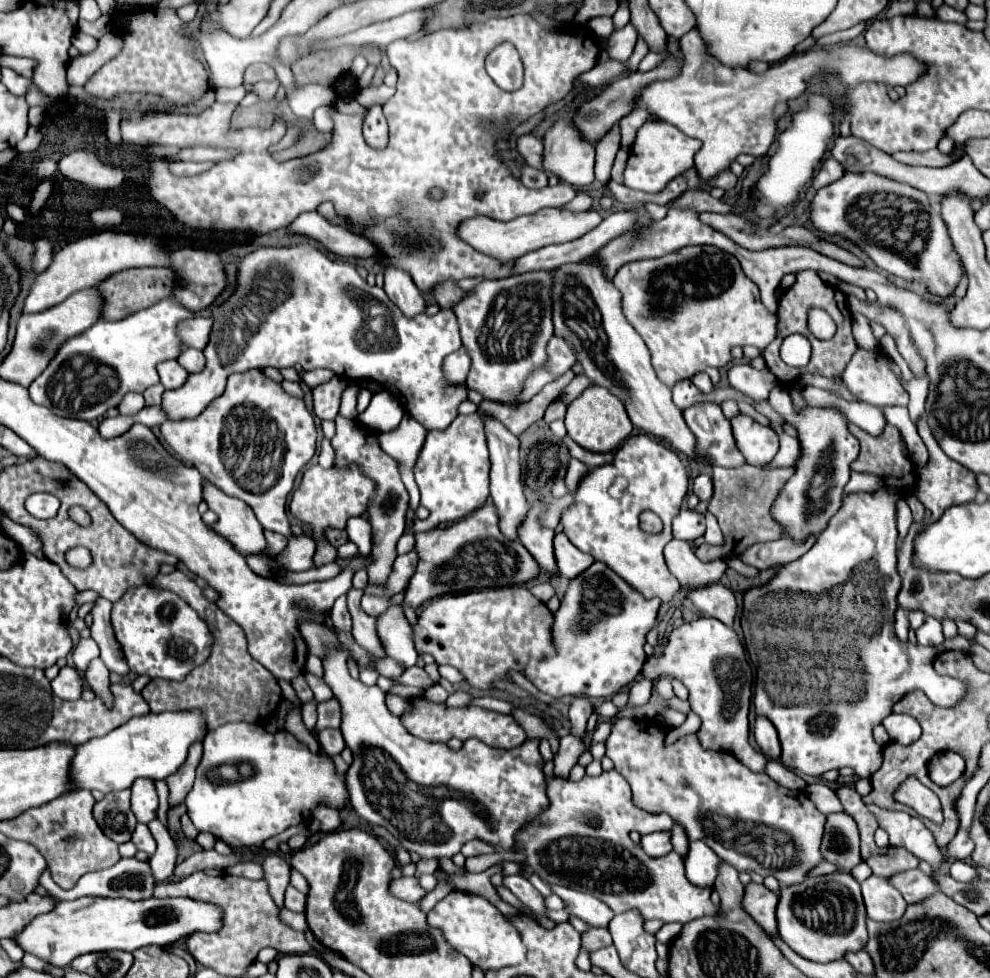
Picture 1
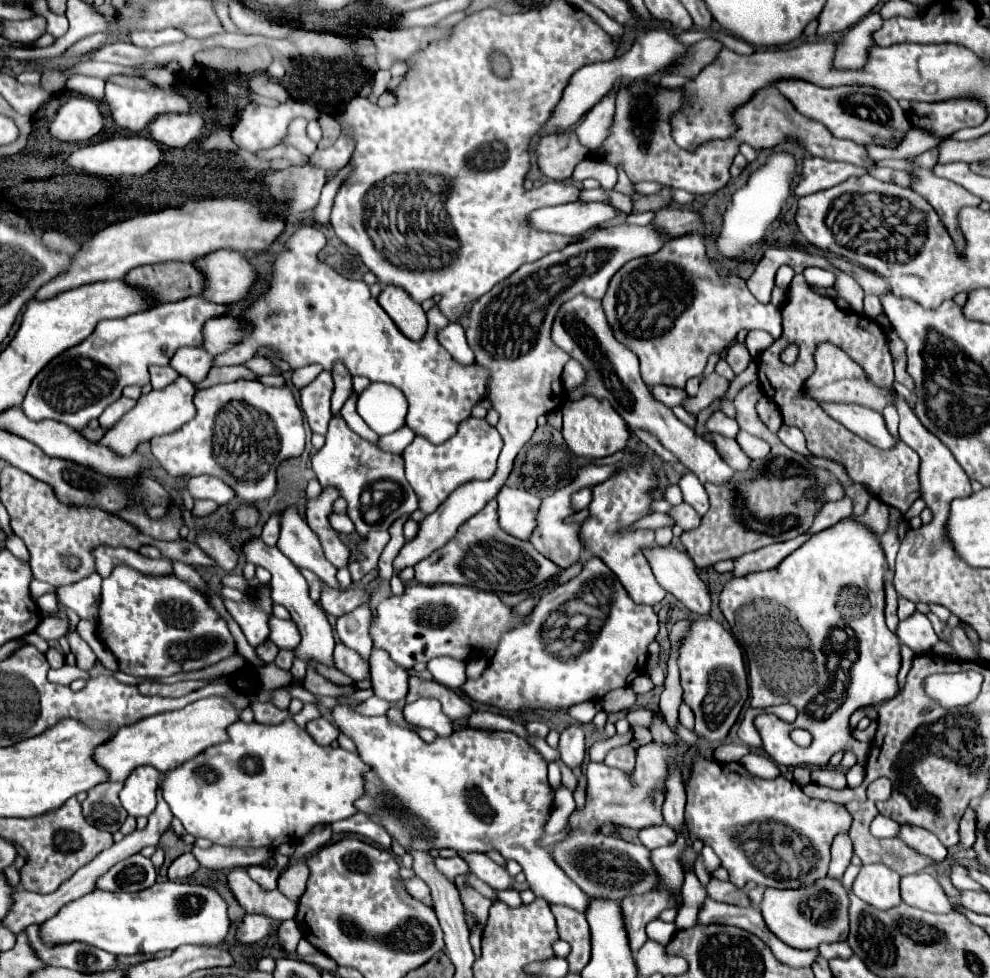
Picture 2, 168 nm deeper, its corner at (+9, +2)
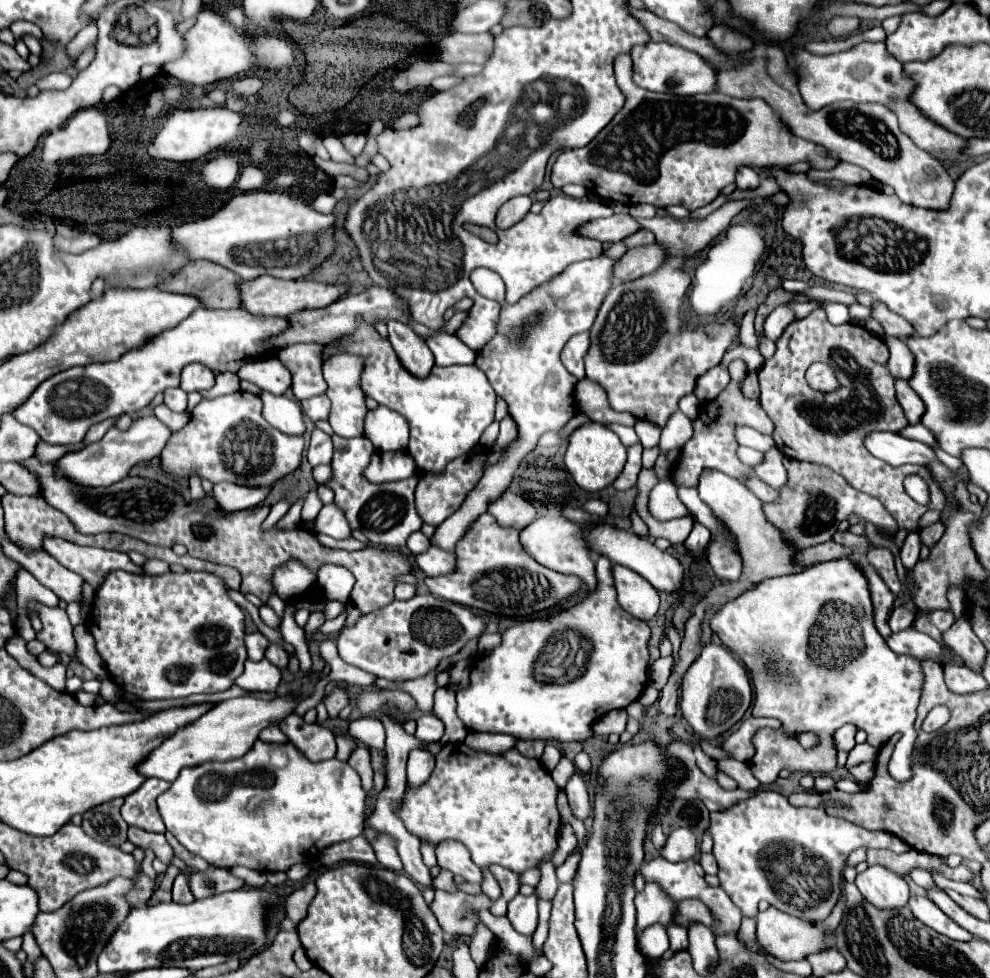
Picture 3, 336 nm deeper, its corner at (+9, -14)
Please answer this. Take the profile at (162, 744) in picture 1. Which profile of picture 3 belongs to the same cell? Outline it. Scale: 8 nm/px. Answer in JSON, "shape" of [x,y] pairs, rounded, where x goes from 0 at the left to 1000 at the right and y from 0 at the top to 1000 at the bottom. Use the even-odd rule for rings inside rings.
{"shape":[[[303,710],[293,712],[279,712],[277,716],[265,716],[265,714],[236,714],[218,720],[212,728],[208,728],[198,738],[190,740],[190,744],[182,744],[176,753],[164,759],[162,765],[158,765],[143,781],[141,789],[147,796],[164,796],[170,800],[176,800],[180,789],[188,783],[200,783],[208,777],[234,777],[246,773],[255,761],[261,757],[261,751],[271,742],[281,742],[283,736],[287,736],[285,730],[293,732],[297,730],[299,722],[303,718]]]}

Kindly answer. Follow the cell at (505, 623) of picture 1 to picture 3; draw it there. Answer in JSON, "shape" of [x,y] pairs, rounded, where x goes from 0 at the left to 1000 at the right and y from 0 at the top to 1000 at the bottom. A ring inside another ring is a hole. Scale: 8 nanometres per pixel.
{"shape":[[[436,607],[418,609],[416,613],[398,613],[380,626],[366,628],[356,640],[341,650],[341,669],[347,677],[362,681],[390,695],[418,695],[436,687],[446,673],[459,671],[481,650],[487,650],[489,636],[471,620],[444,613]]]}

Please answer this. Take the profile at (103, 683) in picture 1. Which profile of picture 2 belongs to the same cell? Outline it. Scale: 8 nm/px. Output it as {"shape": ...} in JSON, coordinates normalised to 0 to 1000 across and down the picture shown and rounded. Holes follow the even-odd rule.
{"shape":[[[69,644],[67,650],[69,650],[71,663],[73,663],[75,671],[77,671],[77,681],[79,681],[81,685],[85,685],[85,687],[91,687],[91,685],[95,683],[95,679],[97,679],[97,669],[95,669],[93,663],[79,650],[79,646],[71,646],[71,644]]]}

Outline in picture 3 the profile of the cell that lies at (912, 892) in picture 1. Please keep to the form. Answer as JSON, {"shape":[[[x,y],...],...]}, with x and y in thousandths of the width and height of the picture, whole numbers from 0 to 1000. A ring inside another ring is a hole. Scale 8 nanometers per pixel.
{"shape":[[[921,916],[919,922],[917,922],[917,926],[919,926],[921,935],[923,935],[929,943],[933,943],[933,945],[939,947],[941,951],[945,951],[945,953],[949,953],[949,955],[954,955],[954,957],[958,957],[958,959],[962,959],[962,961],[978,963],[978,961],[984,959],[978,951],[970,949],[964,941],[960,941],[960,939],[958,939],[941,920],[937,920],[935,916]]]}

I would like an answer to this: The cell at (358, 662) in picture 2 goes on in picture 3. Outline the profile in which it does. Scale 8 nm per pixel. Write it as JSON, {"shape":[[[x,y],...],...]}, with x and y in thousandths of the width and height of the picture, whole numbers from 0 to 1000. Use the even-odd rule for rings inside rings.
{"shape":[[[347,703],[335,706],[335,708],[329,712],[329,716],[327,716],[329,726],[331,726],[331,734],[341,734],[343,726],[345,726],[352,718],[354,718],[354,714],[352,714],[352,710],[349,710]]]}

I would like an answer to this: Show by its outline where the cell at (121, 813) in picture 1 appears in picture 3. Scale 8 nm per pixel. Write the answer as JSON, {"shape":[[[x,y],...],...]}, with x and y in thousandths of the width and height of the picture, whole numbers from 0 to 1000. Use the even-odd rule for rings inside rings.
{"shape":[[[117,816],[113,820],[95,824],[93,828],[85,830],[83,834],[85,851],[95,859],[113,863],[113,865],[121,865],[123,861],[127,861],[129,843],[121,834],[123,822],[125,822],[125,816]]]}

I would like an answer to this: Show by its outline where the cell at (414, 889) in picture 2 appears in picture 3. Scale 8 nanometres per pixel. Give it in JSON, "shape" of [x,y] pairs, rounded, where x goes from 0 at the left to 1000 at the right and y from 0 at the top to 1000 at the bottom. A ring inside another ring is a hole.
{"shape":[[[440,910],[438,922],[436,922],[436,933],[442,939],[442,945],[451,955],[479,955],[481,945],[485,939],[481,933],[485,930],[495,930],[497,920],[491,914],[475,916],[469,912],[448,912]]]}

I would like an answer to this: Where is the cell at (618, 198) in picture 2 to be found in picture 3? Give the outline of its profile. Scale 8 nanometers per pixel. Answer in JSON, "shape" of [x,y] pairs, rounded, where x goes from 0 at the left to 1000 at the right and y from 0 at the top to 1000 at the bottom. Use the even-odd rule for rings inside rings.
{"shape":[[[651,233],[630,245],[630,249],[632,249],[634,256],[636,256],[636,254],[642,254],[642,252],[653,252],[653,249],[659,249],[659,247],[663,247],[661,239],[659,239],[657,235],[651,235]]]}

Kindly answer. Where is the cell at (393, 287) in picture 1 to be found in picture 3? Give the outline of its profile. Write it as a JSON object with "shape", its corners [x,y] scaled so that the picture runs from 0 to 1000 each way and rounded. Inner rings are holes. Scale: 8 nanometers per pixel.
{"shape":[[[400,327],[392,329],[392,348],[404,368],[404,372],[416,380],[416,384],[420,387],[428,387],[432,384],[432,380],[438,374],[438,364],[434,360],[434,356],[430,354],[430,350],[410,331],[404,331]]]}

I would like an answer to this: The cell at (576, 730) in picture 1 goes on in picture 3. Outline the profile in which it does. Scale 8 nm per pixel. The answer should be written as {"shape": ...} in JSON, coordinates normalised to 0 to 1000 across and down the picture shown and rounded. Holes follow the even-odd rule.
{"shape":[[[582,789],[574,802],[572,802],[572,812],[574,812],[574,820],[576,820],[576,826],[578,826],[578,832],[580,836],[592,840],[592,836],[596,834],[596,814],[594,814],[594,808],[592,808],[592,802],[588,798],[588,791]]]}

